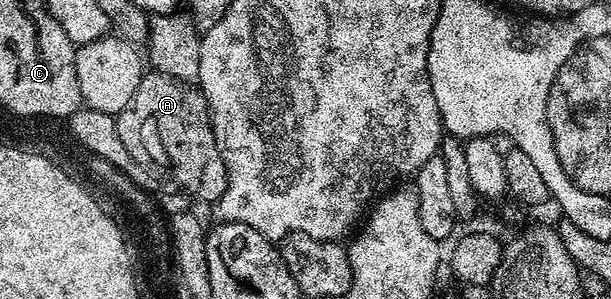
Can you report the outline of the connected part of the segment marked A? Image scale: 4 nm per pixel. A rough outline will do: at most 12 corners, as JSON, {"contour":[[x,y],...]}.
{"contour":[[147,71],[116,119],[203,205],[228,174],[201,88]]}

